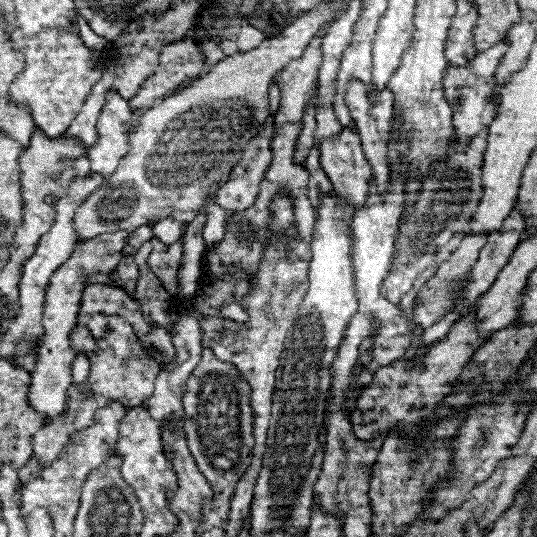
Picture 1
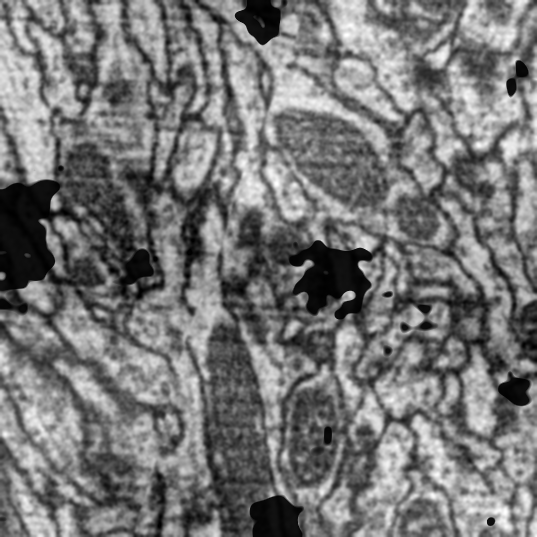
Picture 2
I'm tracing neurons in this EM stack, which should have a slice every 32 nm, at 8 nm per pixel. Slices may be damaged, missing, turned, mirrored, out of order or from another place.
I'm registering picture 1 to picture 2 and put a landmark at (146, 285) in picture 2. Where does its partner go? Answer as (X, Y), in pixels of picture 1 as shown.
(394, 299)

